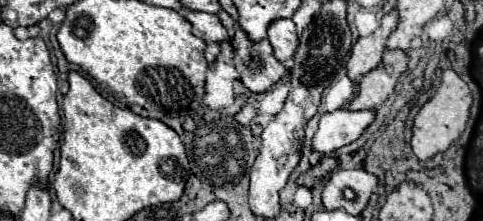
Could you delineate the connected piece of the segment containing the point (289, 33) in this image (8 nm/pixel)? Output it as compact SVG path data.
M276 20L274 24L270 24L268 28L268 40L274 48L274 56L280 62L286 62L294 56L296 46L298 46L298 34L296 34L296 26L292 20Z

